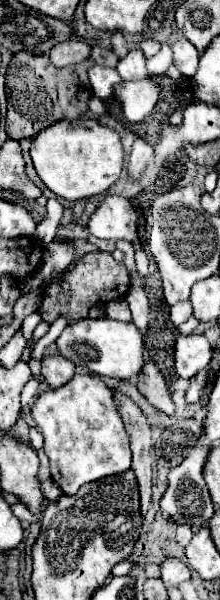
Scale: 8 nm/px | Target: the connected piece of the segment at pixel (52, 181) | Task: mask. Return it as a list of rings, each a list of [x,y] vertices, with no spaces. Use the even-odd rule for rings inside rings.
[[[92,118],[60,120],[42,130],[30,144],[34,168],[48,190],[64,200],[82,200],[108,192],[122,172],[124,152],[118,132]]]

